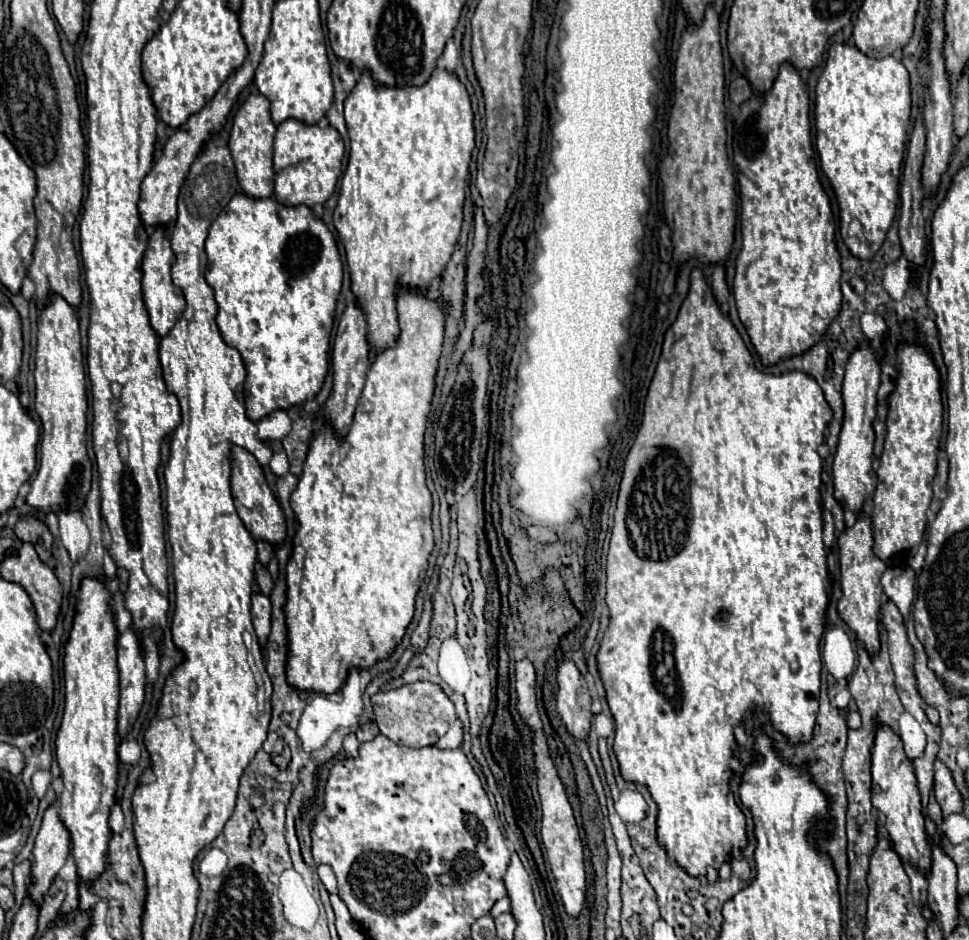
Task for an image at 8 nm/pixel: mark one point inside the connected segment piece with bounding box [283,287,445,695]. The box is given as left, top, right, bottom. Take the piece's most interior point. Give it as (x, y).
(360, 554)

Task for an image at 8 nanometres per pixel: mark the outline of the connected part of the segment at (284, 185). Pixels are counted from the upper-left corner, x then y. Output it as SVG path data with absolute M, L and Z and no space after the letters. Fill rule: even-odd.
M295 119L283 121L281 125L277 125L273 145L273 197L277 197L277 201L285 201L285 205L307 205L309 209L313 209L315 205L323 205L333 195L341 177L343 153L343 139L331 125L327 125L327 129L321 129L319 125L309 127Z

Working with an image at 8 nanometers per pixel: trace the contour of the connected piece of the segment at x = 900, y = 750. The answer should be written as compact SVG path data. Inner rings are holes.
M873 719L873 729L875 729L875 743L871 749L871 773L873 773L873 805L885 813L885 829L895 845L895 851L899 853L901 859L909 859L911 865L923 869L925 873L929 871L929 861L931 861L931 851L927 845L927 835L925 835L925 817L923 817L923 807L919 799L919 789L917 789L917 777L913 773L913 763L909 757L905 757L905 747L901 745L901 737L889 729L889 725Z

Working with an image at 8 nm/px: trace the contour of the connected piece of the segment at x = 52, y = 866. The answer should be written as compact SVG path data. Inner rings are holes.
M57 803L47 807L43 815L43 825L33 847L29 895L37 905L41 903L53 877L65 865L69 855L69 831L65 829L57 809Z

